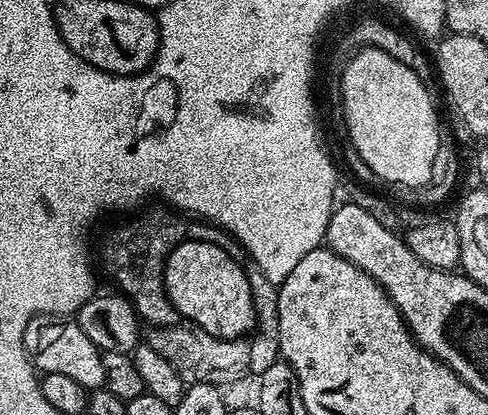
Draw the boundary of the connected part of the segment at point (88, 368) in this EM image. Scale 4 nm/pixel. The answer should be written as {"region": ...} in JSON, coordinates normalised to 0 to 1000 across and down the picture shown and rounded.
{"region":[[[70,759],[59,783],[51,783],[47,829],[55,843],[55,860],[64,867],[64,882],[74,896],[88,904],[125,899],[176,937],[213,930],[211,848],[199,831],[191,831],[191,822],[182,822],[182,812],[174,812],[166,783],[152,766],[125,759]]]}

